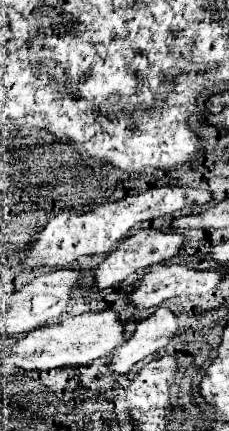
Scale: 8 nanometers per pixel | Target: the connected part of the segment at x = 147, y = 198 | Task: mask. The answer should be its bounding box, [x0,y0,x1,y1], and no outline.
[24,185,212,269]

